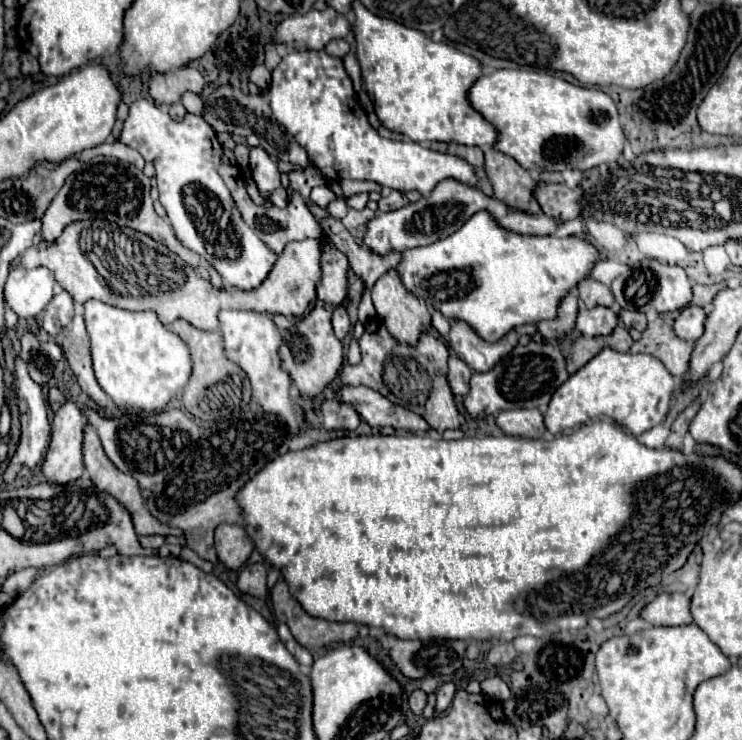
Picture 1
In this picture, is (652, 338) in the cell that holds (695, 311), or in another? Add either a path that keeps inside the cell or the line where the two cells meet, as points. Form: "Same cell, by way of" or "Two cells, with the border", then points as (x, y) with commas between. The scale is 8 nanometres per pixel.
Two cells, with the border (672, 321), (674, 332), (680, 338), (682, 338), (682, 340), (694, 344)

